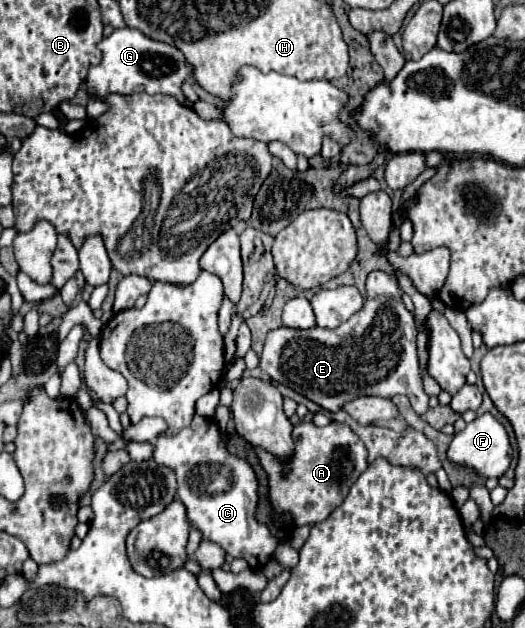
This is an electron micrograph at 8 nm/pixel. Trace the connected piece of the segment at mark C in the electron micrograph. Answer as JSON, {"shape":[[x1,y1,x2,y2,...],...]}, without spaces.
{"shape":[[195,415,191,425,173,437,165,437,167,425,163,419,143,417,137,425,123,429,125,441,153,445,153,461,169,467,177,475,177,499,187,509,187,519,193,529,199,529,203,539,221,545,231,557,245,559,251,569,269,563,279,541,271,531,255,521,257,507,257,479,245,459,229,455,219,437,219,427,201,415]]}

